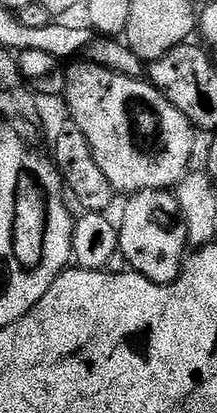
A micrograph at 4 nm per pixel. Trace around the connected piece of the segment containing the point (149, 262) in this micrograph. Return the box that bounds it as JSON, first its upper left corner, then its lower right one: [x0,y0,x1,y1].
[118,189,188,284]

